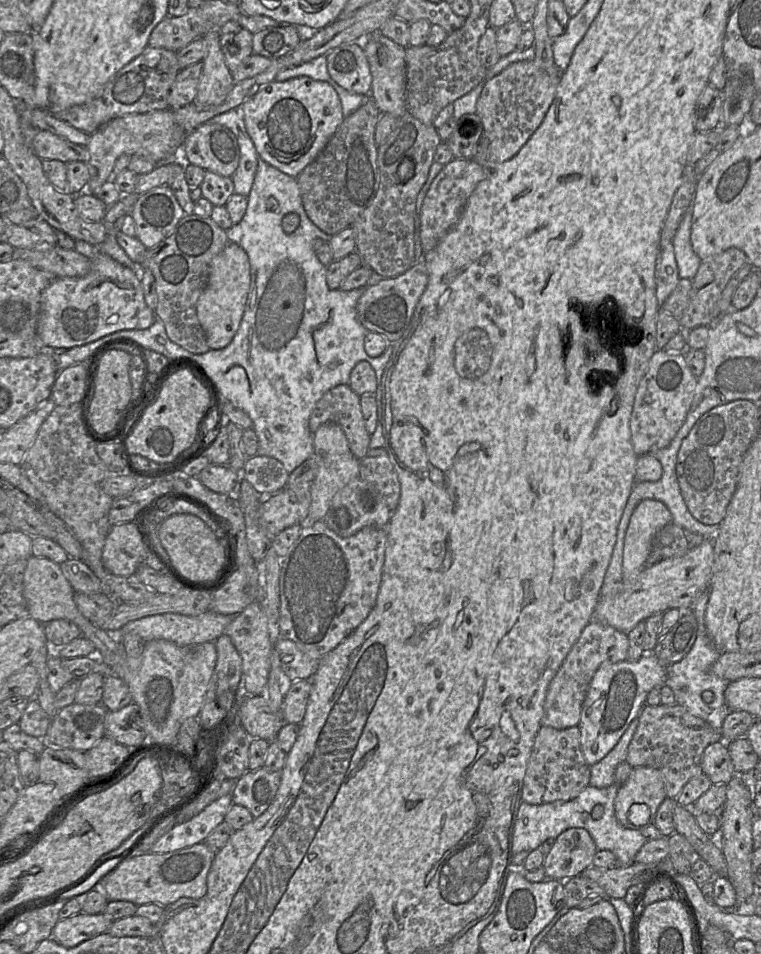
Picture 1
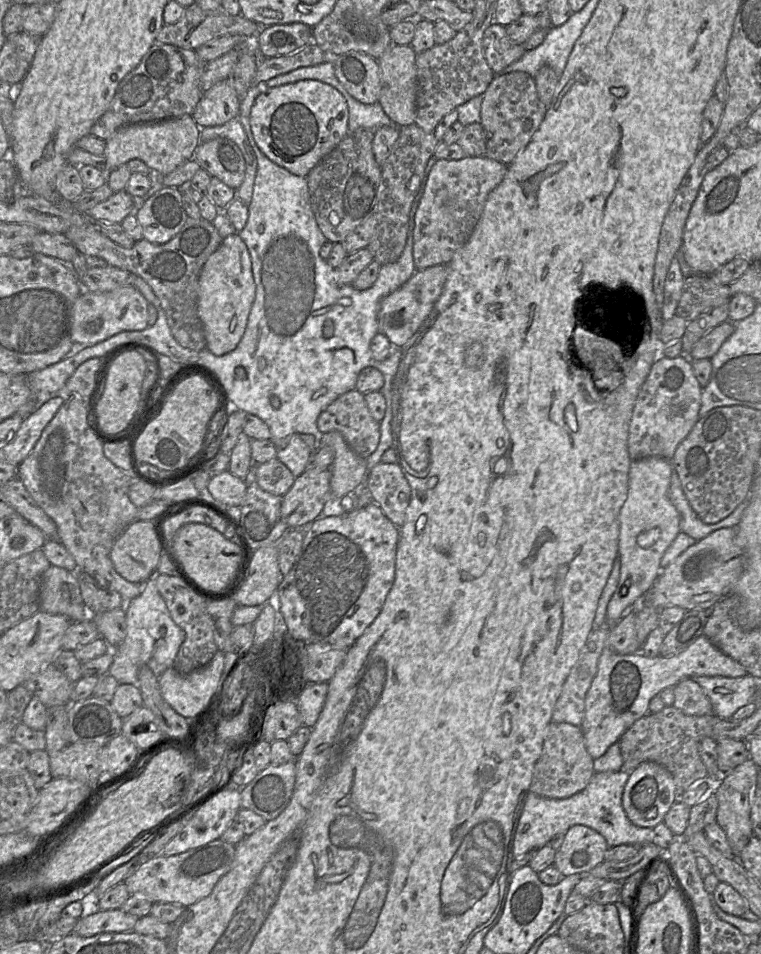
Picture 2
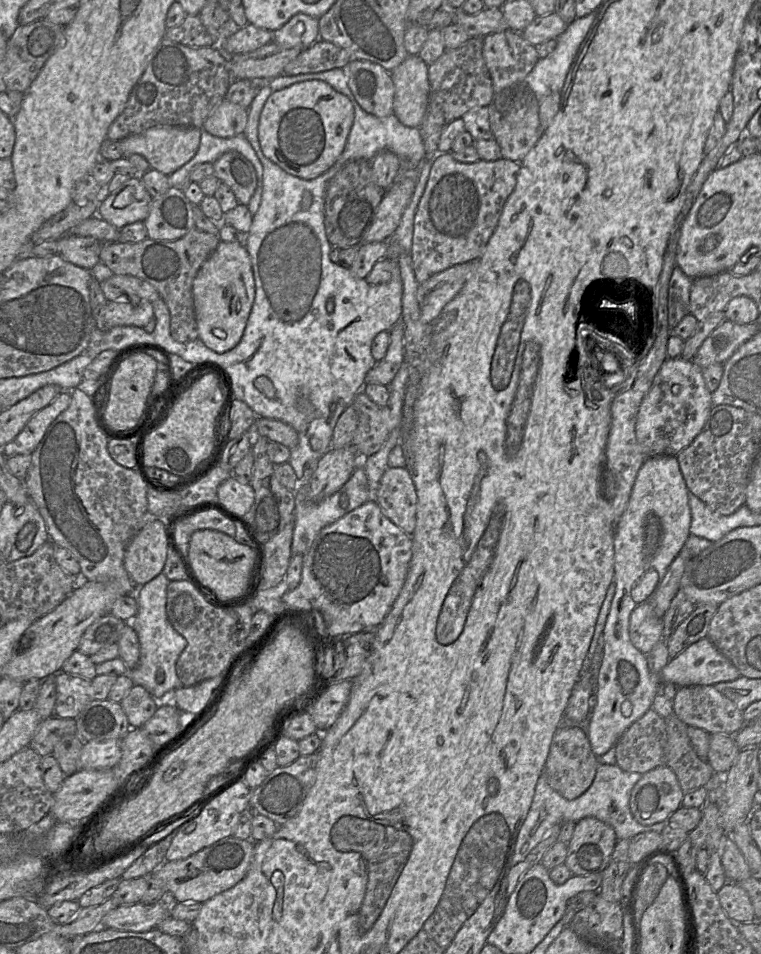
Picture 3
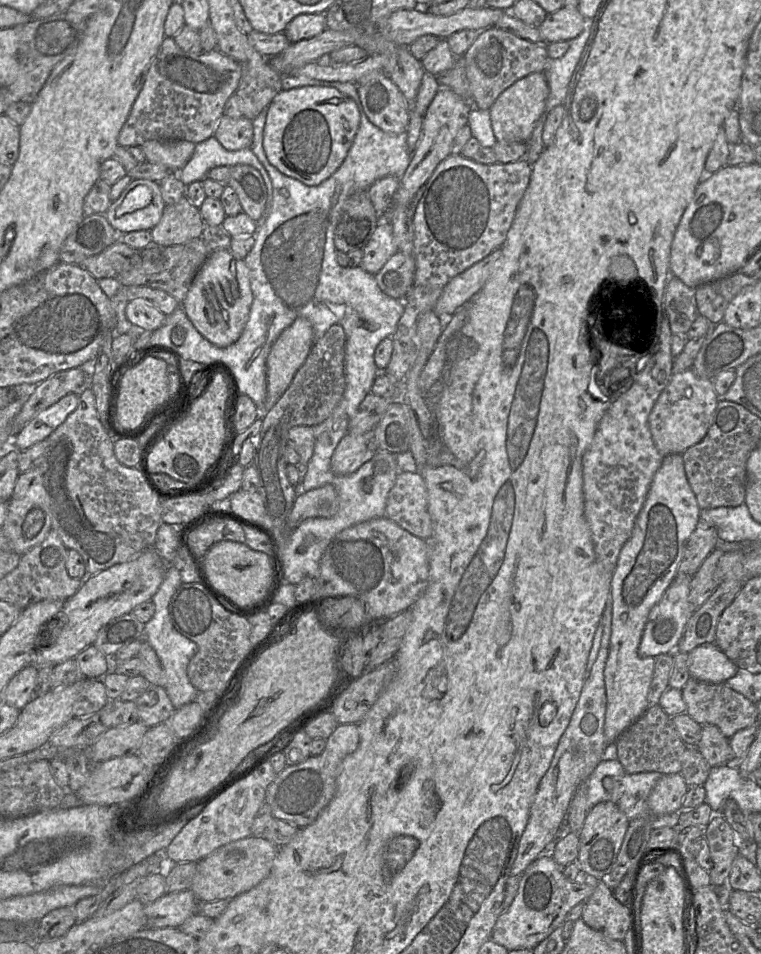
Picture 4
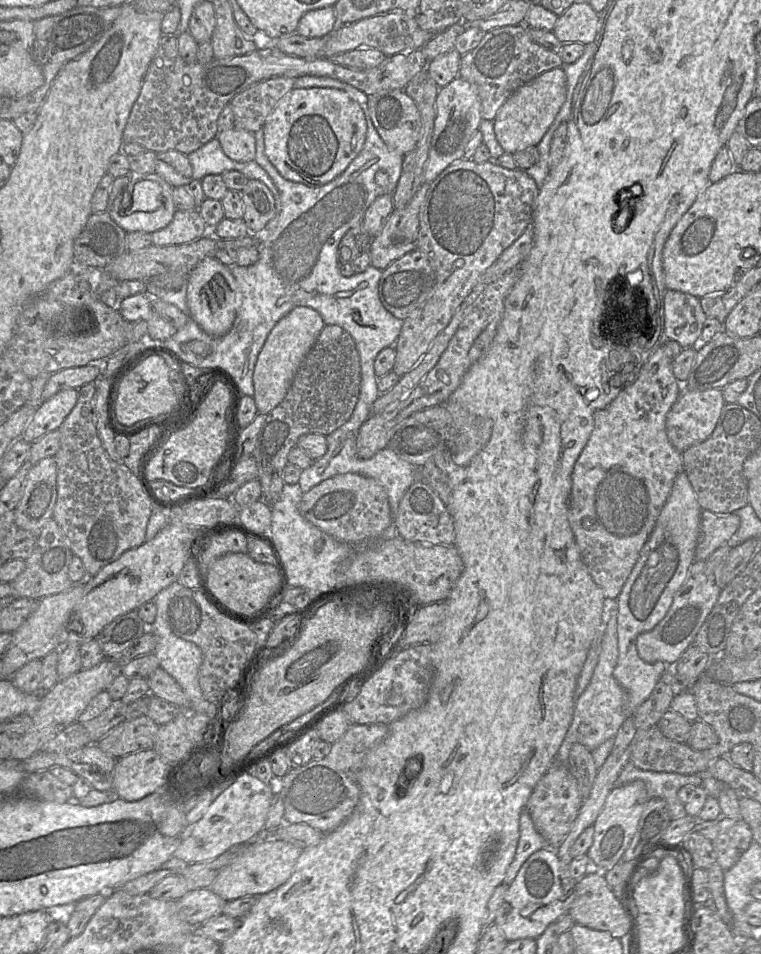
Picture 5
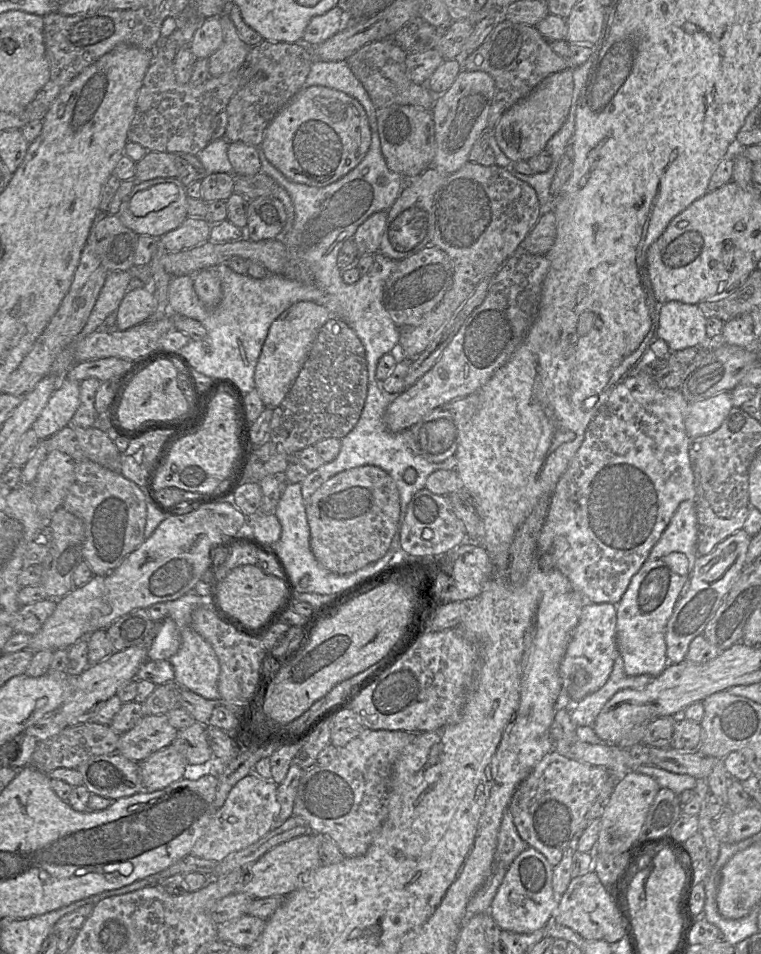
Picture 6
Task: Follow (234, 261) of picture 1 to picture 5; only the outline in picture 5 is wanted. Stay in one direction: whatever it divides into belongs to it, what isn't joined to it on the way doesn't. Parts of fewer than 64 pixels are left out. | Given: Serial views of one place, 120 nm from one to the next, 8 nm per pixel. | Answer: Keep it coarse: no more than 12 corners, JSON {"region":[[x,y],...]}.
{"region":[[206,257],[190,272],[189,316],[224,336],[238,309],[228,266]]}

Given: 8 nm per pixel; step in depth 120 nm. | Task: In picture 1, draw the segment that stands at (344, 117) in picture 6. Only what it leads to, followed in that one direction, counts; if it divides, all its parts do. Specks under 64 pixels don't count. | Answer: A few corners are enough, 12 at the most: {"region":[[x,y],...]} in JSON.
{"region":[[308,76],[239,108],[257,154],[294,178],[344,119]]}

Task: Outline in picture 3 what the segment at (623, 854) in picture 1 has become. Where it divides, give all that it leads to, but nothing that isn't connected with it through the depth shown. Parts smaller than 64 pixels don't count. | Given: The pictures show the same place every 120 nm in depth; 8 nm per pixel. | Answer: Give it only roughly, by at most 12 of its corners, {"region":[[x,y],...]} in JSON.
{"region":[[598,763],[590,787],[567,800],[541,774],[518,832],[511,865],[554,825],[594,817],[618,840],[660,833],[629,807],[640,773]]}

